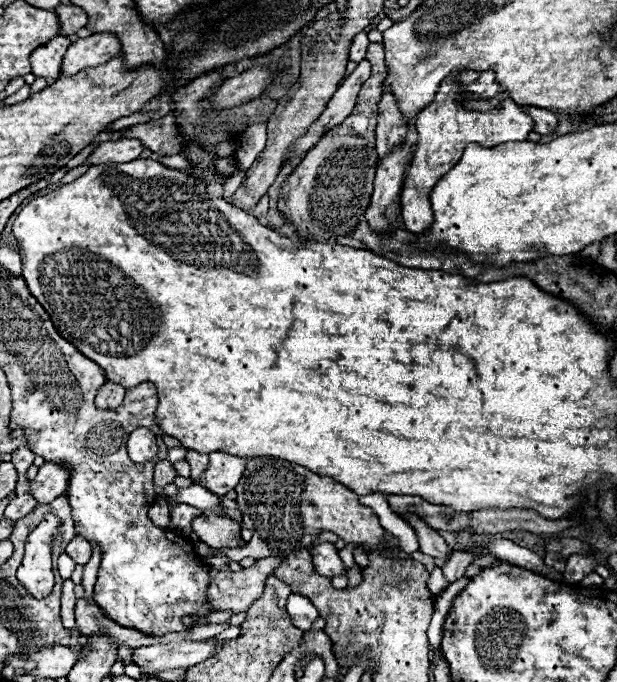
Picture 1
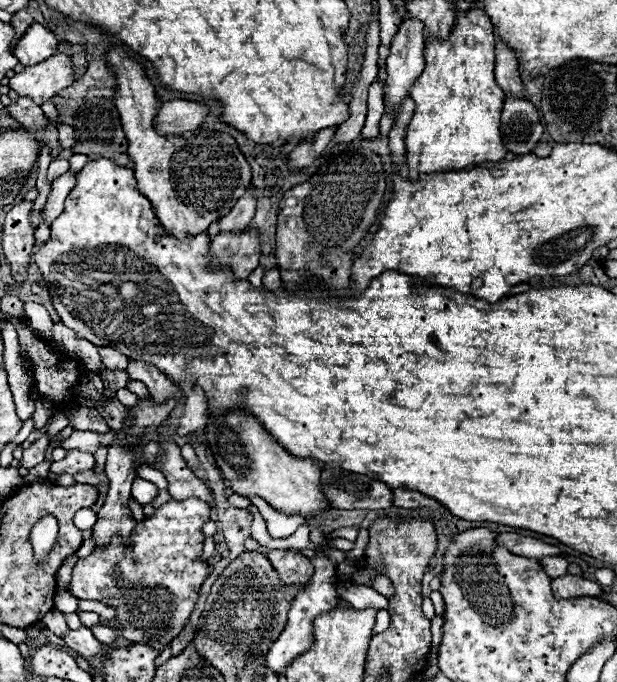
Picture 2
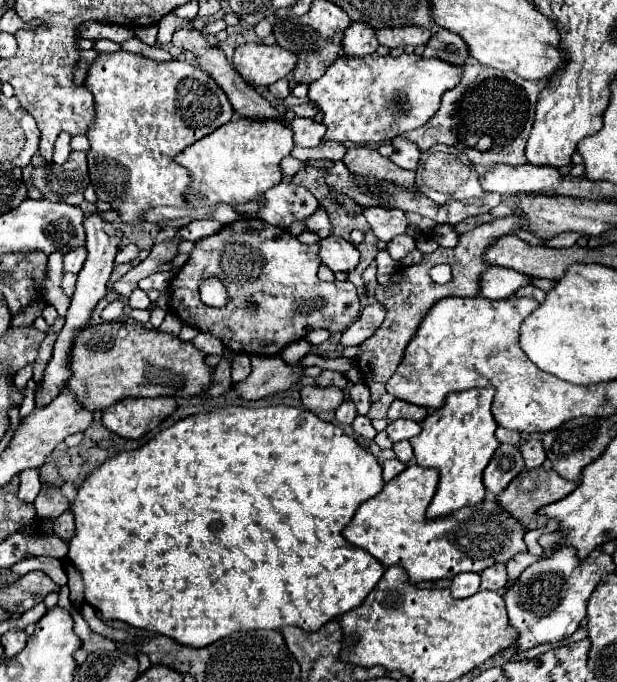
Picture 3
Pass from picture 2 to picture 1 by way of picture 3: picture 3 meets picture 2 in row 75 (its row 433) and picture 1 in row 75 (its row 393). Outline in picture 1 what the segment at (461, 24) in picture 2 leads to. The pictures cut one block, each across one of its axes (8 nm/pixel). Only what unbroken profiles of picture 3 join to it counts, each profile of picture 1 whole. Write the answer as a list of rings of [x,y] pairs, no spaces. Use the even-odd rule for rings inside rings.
[[[464,70],[464,72],[448,76],[440,84],[436,98],[416,116],[418,142],[416,142],[416,152],[414,152],[410,170],[408,170],[404,186],[402,186],[402,196],[400,196],[402,220],[410,232],[424,234],[432,226],[434,212],[430,206],[430,192],[432,192],[434,184],[448,170],[452,170],[458,164],[458,160],[462,158],[464,148],[468,144],[480,144],[480,146],[492,148],[492,146],[498,146],[504,142],[522,142],[522,140],[526,140],[528,132],[532,132],[532,126],[534,126],[532,118],[526,116],[520,110],[520,106],[516,106],[510,98],[502,100],[500,108],[496,108],[492,112],[472,112],[472,110],[464,110],[460,106],[462,90],[466,90],[478,98],[494,98],[504,92],[504,88],[500,88],[500,84],[496,84],[492,70],[488,70],[488,72]]]

